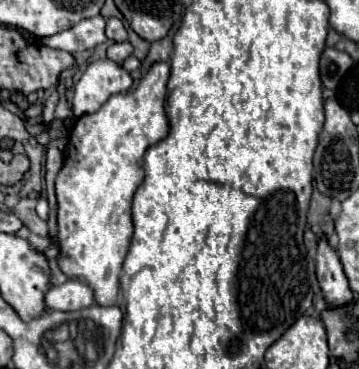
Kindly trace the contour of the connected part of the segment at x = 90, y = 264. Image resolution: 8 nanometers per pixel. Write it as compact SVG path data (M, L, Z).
M156 62L140 84L130 94L110 96L98 112L84 114L76 120L70 142L64 152L64 166L56 176L56 200L58 200L58 266L66 276L74 276L94 290L98 306L118 304L118 276L122 270L124 256L132 238L132 214L130 204L136 188L144 180L144 152L150 144L160 142L168 134L168 118L164 112L166 82L170 66Z

